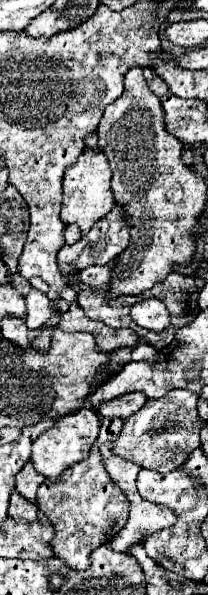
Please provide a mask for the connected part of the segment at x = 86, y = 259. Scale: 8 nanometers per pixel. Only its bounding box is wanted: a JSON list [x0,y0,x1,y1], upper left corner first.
[58,207,130,277]

